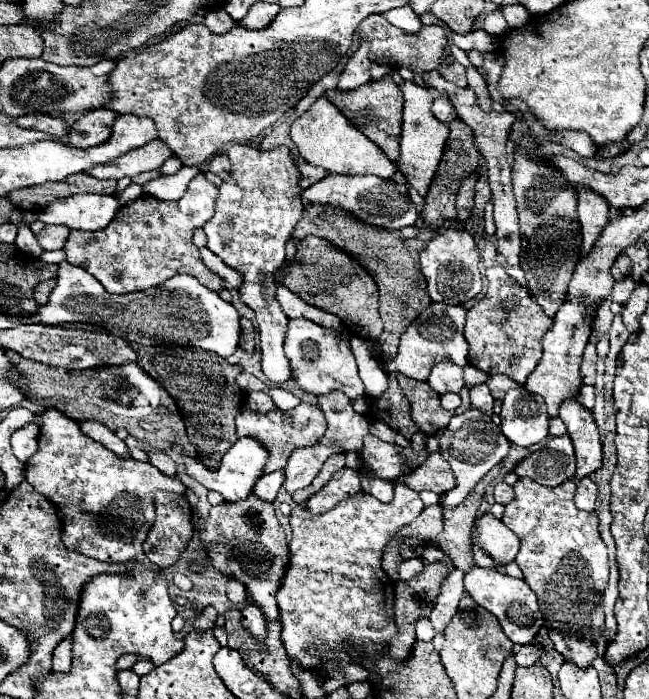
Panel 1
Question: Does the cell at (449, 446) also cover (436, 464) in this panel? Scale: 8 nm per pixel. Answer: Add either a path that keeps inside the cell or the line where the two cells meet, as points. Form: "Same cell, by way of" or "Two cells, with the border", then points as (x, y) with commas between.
Two cells, with the border (439, 452), (450, 464), (457, 481), (457, 486), (454, 489), (446, 491), (441, 496)

